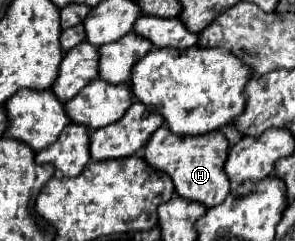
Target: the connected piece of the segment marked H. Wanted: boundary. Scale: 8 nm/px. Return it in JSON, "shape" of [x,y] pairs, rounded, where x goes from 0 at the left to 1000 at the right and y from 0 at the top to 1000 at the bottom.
{"shape":[[[539,527],[525,560],[505,577],[505,593],[492,602],[492,668],[525,701],[559,710],[586,743],[593,793],[614,817],[675,834],[702,859],[729,859],[756,842],[763,817],[776,809],[783,751],[756,701],[769,668],[769,635],[776,635],[776,585],[749,544],[641,568],[641,560],[593,560],[573,535]]]}

